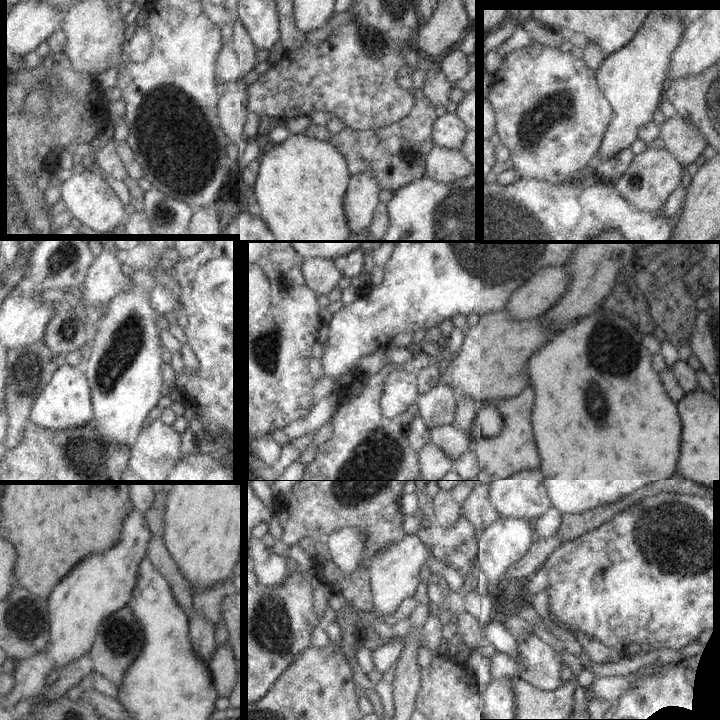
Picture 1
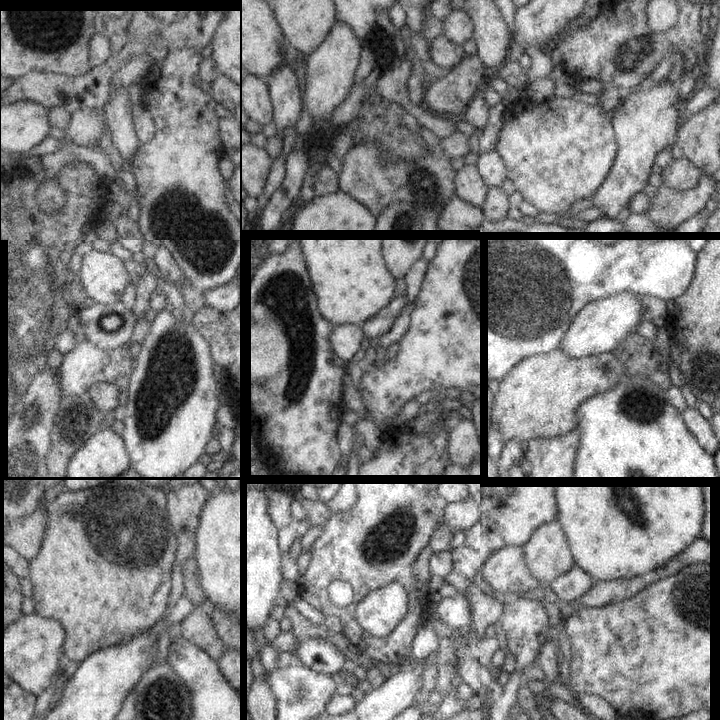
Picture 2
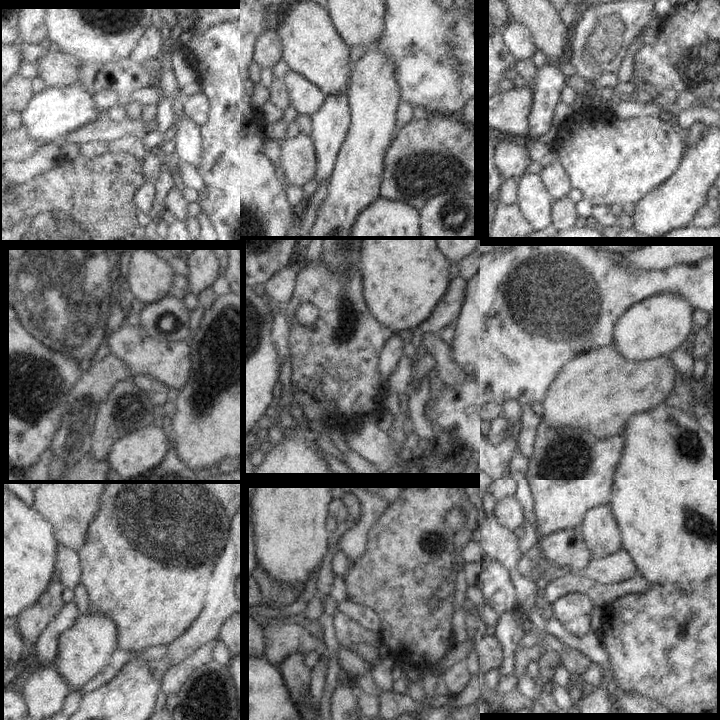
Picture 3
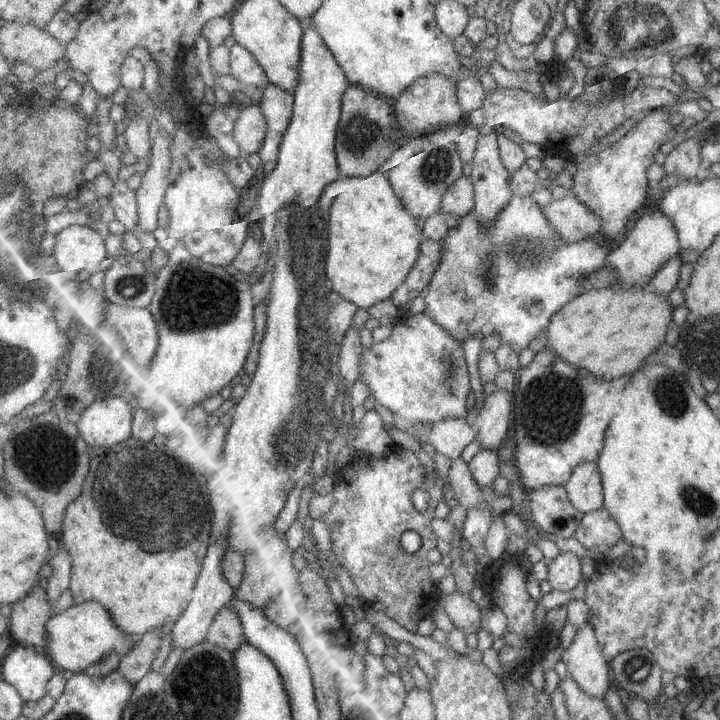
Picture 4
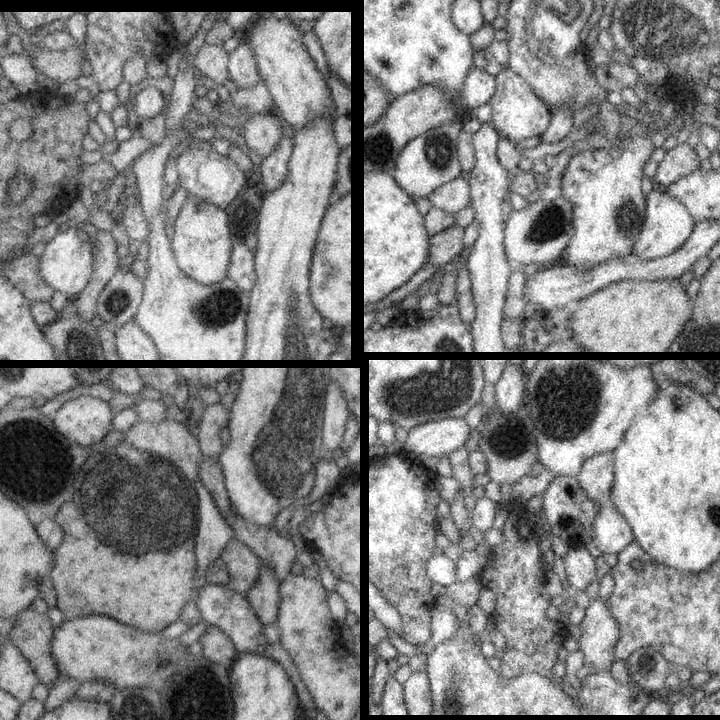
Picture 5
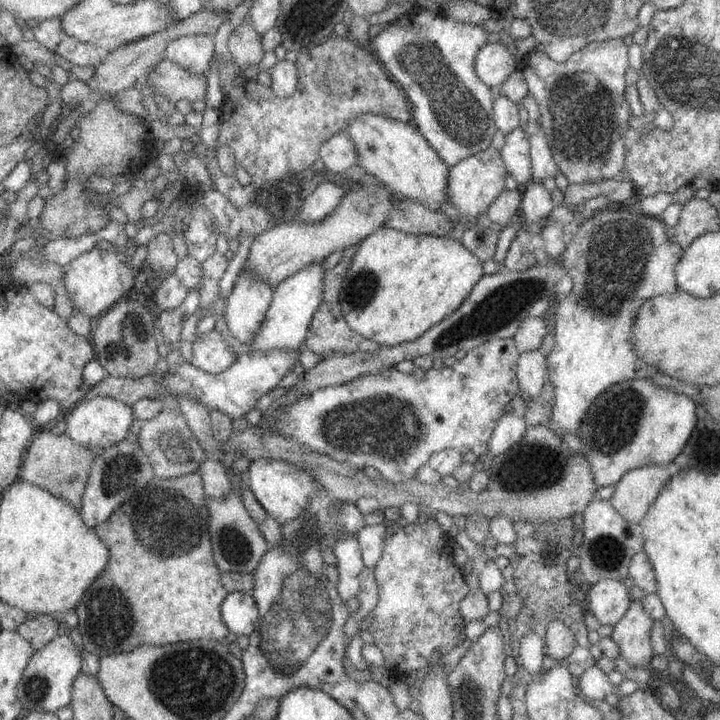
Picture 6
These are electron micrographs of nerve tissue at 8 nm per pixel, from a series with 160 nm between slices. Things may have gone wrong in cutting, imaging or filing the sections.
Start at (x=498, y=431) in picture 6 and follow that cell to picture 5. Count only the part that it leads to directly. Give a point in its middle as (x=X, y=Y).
(x=489, y=184)

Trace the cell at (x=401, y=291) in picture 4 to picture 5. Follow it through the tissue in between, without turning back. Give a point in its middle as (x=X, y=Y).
(x=445, y=248)

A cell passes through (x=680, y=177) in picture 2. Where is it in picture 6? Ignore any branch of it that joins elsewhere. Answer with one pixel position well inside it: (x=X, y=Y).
(x=698, y=216)

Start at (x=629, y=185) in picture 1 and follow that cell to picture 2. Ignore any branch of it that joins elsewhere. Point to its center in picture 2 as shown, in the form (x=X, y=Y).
(x=668, y=207)

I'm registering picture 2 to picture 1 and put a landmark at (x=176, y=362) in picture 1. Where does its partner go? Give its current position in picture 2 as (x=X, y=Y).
(x=210, y=427)

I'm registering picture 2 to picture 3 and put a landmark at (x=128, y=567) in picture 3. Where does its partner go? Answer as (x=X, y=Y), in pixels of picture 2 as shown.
(x=90, y=576)

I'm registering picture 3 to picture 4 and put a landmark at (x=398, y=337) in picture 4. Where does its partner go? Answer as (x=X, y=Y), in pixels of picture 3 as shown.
(x=436, y=365)

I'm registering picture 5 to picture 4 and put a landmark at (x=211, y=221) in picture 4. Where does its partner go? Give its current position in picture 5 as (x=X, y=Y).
(x=215, y=234)

